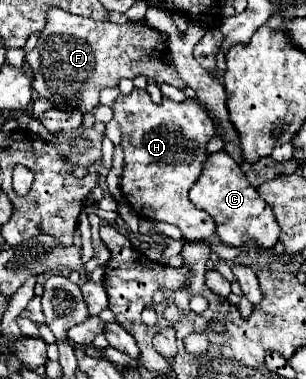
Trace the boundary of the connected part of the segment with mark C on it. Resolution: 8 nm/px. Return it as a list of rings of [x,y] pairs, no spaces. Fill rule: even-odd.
[[[225,150],[207,156],[199,180],[189,190],[189,198],[197,208],[203,208],[215,218],[217,236],[227,246],[239,248],[247,240],[255,240],[261,248],[271,248],[279,242],[281,230],[275,220],[275,214],[271,212],[271,206],[259,196],[257,188],[251,186],[245,172],[231,156],[227,156]]]

